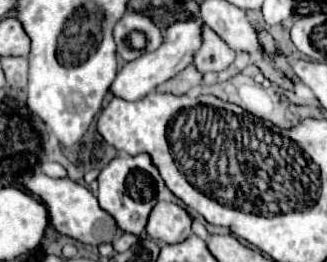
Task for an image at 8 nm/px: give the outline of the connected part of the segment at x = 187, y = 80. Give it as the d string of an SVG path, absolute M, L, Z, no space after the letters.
M189 65L187 69L183 69L183 73L171 77L163 85L159 85L157 91L161 91L161 93L173 93L173 95L185 95L191 87L197 85L197 79L201 81L201 77L203 77L201 73L197 75L197 67Z

